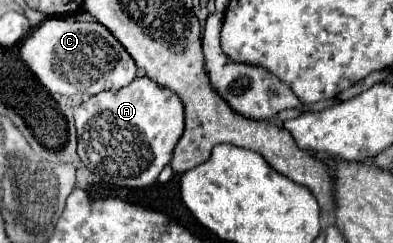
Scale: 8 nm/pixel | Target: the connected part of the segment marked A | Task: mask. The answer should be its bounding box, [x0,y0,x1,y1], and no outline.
[76,77,184,187]

